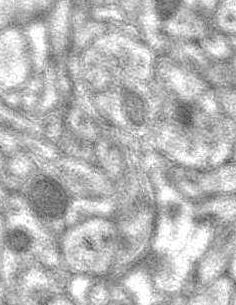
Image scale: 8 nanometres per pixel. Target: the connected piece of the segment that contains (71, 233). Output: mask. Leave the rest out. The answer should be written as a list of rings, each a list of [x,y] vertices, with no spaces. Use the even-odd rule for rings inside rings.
[[[89,217],[84,221],[67,228],[57,240],[63,262],[72,274],[104,276],[112,266],[119,237],[115,223],[110,218]]]

